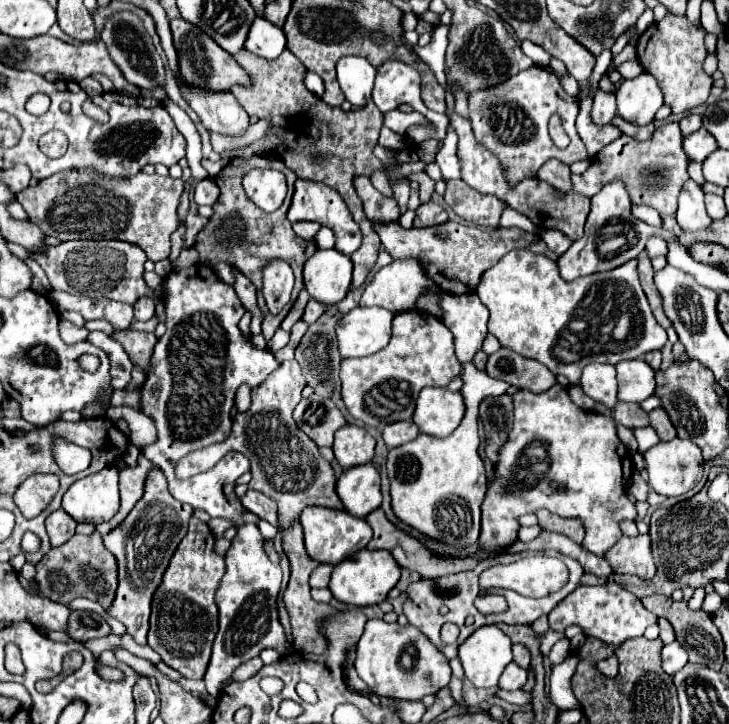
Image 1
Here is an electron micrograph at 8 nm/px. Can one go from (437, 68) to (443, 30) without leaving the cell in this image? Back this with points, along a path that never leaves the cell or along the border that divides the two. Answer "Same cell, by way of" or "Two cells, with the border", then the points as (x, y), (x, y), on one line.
Same cell, by way of (438, 49)

